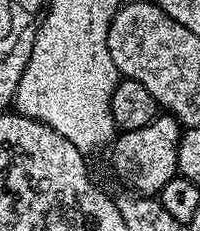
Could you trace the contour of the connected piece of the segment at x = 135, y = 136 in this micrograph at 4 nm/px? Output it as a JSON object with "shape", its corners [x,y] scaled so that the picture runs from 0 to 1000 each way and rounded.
{"shape":[[[795,489],[760,537],[720,554],[615,563],[575,593],[545,654],[570,753],[635,805],[635,827],[690,848],[805,844],[820,797],[890,753],[890,610],[910,597],[915,550],[845,494]]]}

